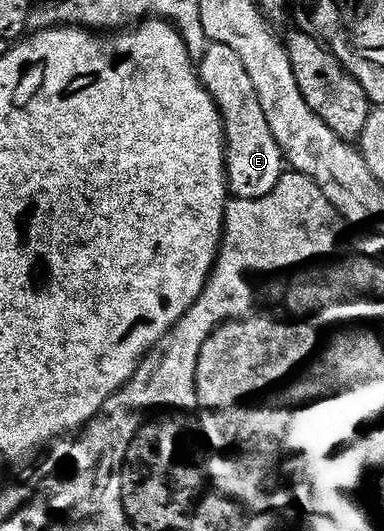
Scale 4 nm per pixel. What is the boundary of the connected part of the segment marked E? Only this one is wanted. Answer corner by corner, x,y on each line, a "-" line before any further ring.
208,43
205,54
197,62
199,81
209,90
215,100
219,112
223,116
223,129
227,135
227,187
228,193
238,200
252,200
264,197
273,192
277,182
281,182
285,171
285,157
281,146
277,146
277,138
273,138
273,130
269,130
269,122
265,119
265,110
261,110
261,101
257,99
257,90
253,90
253,82
245,71
239,55
224,44

